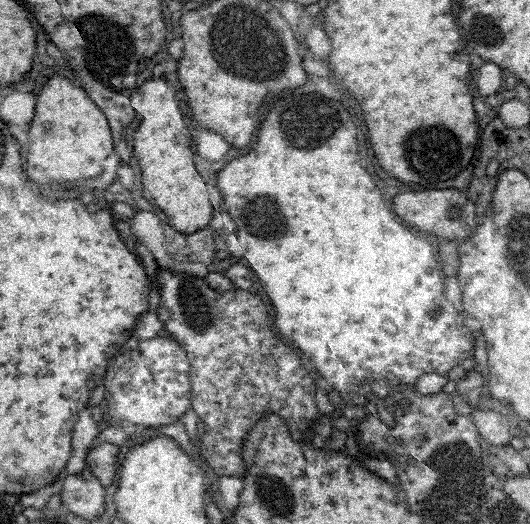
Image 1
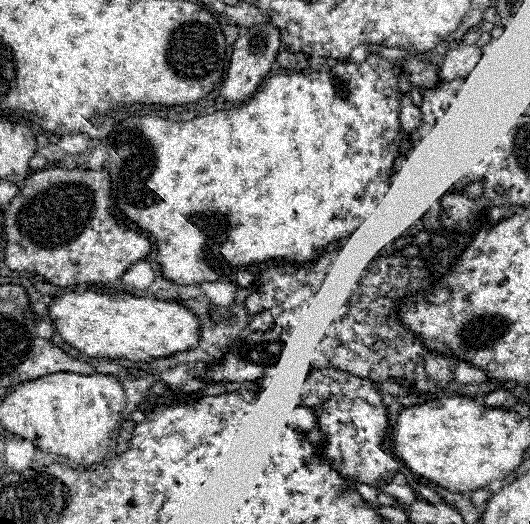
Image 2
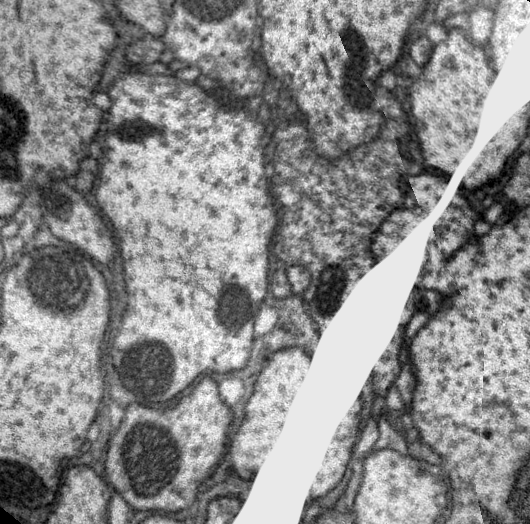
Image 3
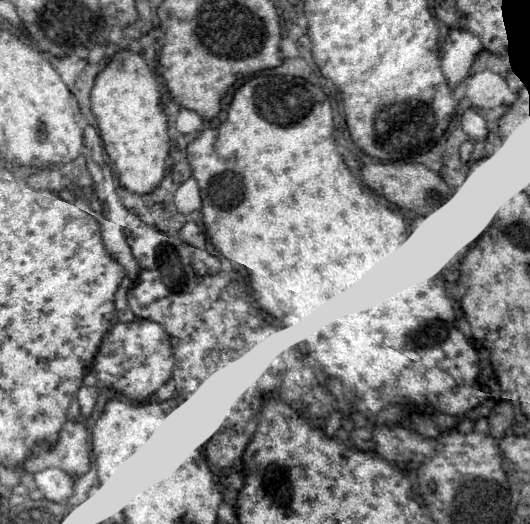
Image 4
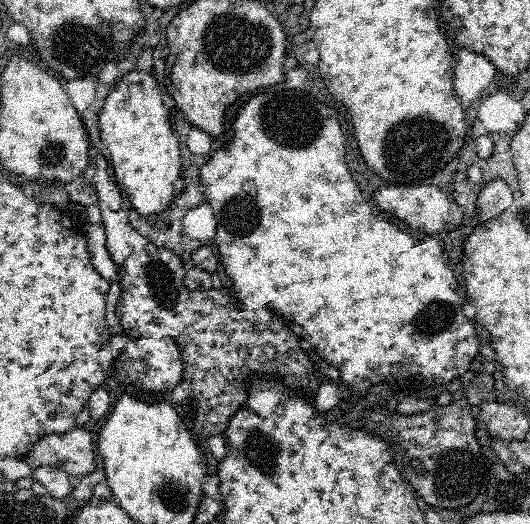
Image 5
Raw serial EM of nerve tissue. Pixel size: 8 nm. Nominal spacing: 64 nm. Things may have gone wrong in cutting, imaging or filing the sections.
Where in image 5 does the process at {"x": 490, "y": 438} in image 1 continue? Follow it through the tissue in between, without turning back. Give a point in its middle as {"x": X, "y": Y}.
{"x": 506, "y": 423}

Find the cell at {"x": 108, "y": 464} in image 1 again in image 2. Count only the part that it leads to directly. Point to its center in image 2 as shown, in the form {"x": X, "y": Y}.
{"x": 427, "y": 517}

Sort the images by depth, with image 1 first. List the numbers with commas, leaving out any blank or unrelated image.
1, 2, 3, 4, 5

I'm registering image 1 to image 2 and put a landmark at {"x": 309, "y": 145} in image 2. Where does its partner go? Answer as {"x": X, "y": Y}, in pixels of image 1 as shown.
{"x": 371, "y": 290}

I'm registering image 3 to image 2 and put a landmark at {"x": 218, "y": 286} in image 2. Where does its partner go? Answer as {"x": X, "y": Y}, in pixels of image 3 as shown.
{"x": 258, "y": 316}

